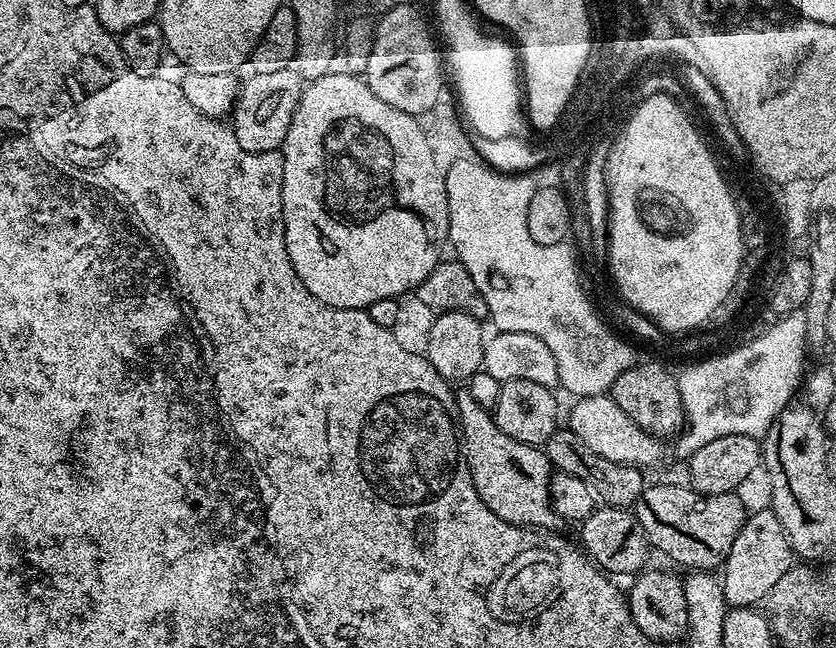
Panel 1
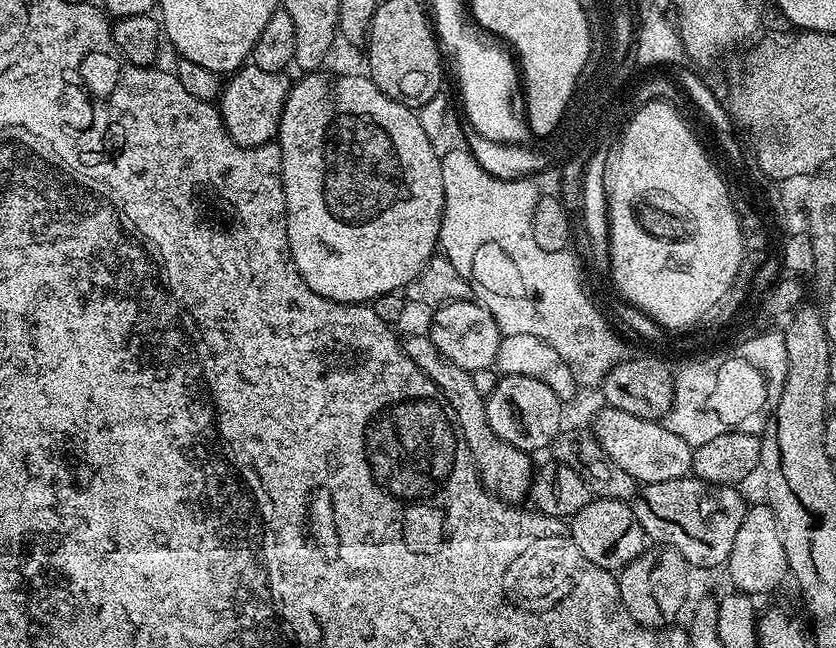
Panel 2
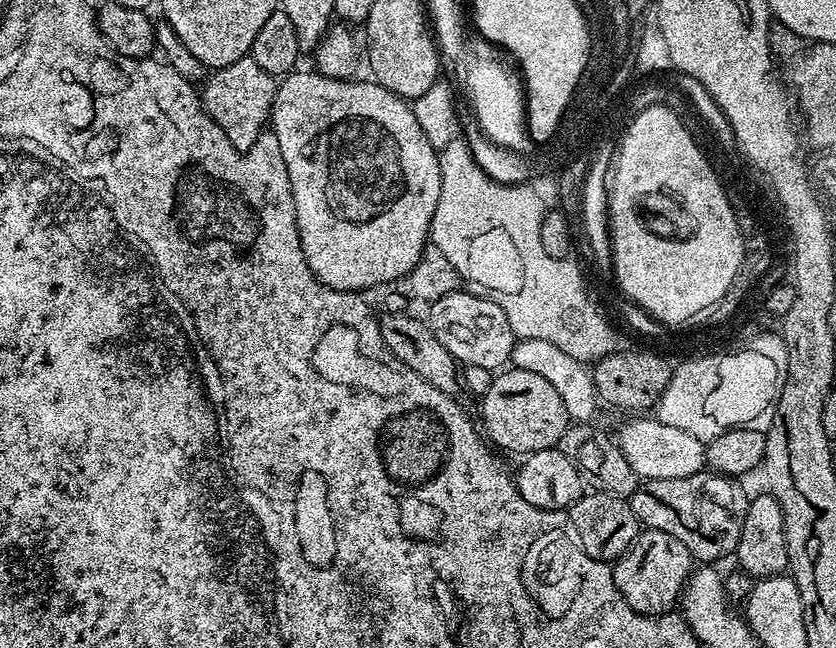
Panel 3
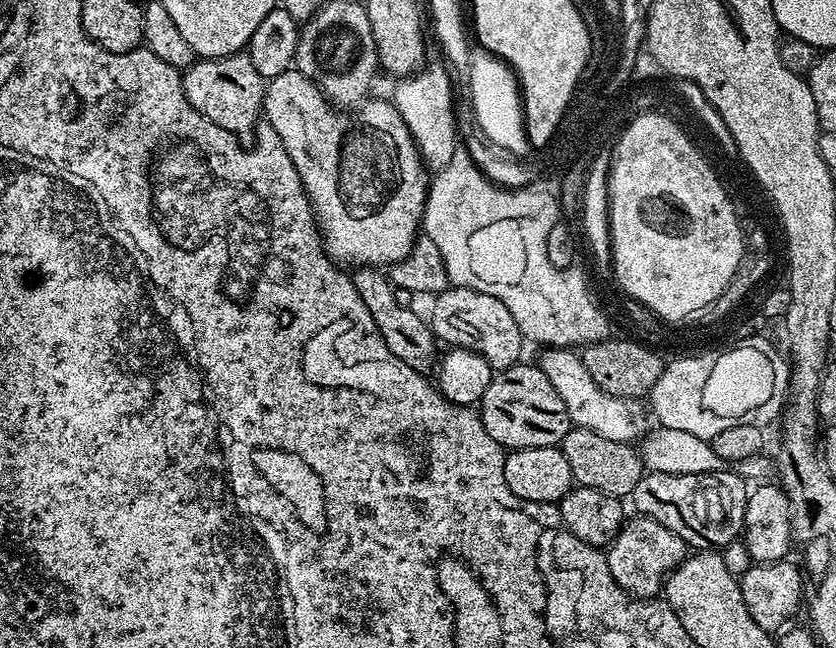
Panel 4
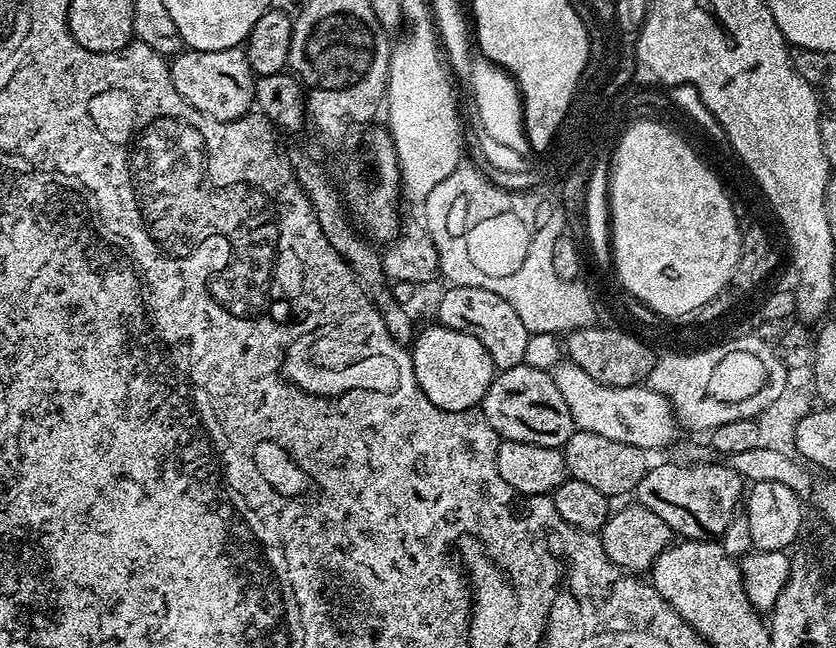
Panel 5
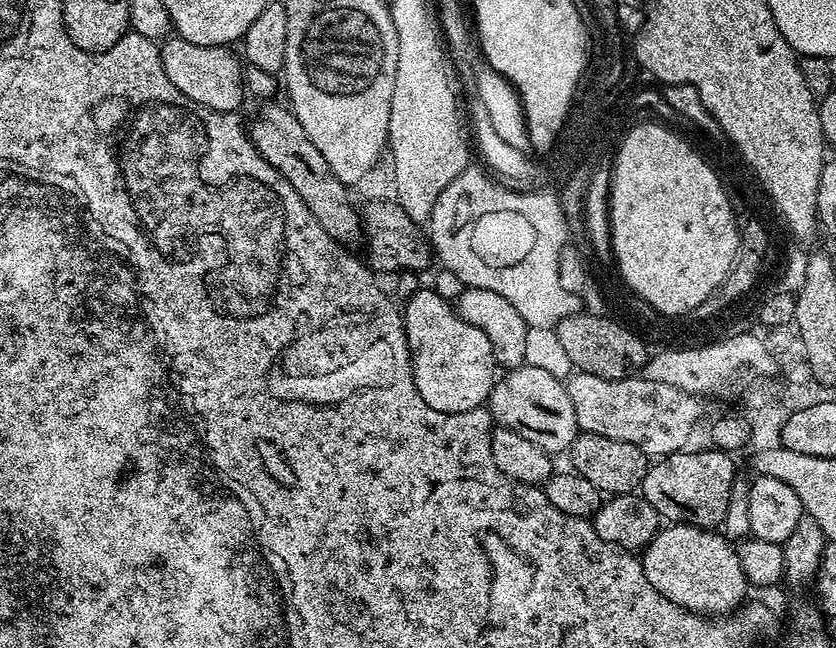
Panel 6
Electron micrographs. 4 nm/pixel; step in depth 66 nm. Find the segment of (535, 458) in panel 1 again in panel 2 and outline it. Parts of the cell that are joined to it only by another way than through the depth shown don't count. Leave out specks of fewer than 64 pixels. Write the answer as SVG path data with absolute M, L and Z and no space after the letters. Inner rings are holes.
M427 334L403 337L402 347L406 358L410 358L410 362L414 362L414 366L418 366L418 370L422 370L422 374L428 376L434 386L440 388L446 402L450 402L456 415L456 425L464 434L464 441L472 452L472 461L476 464L476 471L479 472L484 487L493 496L499 496L501 500L506 500L513 506L519 505L523 501L520 499L529 495L532 486L533 457L510 446L510 442L502 442L502 438L498 438L498 434L490 430L484 405L486 397L480 393L478 386L474 386L472 373L462 370L462 366L454 366L454 362L444 357L442 350L434 346L431 336Z

